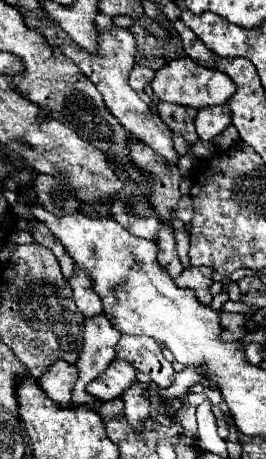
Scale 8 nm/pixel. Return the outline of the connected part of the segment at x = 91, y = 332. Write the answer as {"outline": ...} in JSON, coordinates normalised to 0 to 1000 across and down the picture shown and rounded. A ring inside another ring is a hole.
{"outline":[[[395,684],[327,693],[312,706],[312,767],[297,776],[289,802],[297,824],[274,845],[274,885],[350,885],[357,863],[342,863],[320,845],[342,828],[357,828],[425,784],[432,784],[432,754],[447,745],[455,728],[425,715],[425,706],[395,693]]]}

